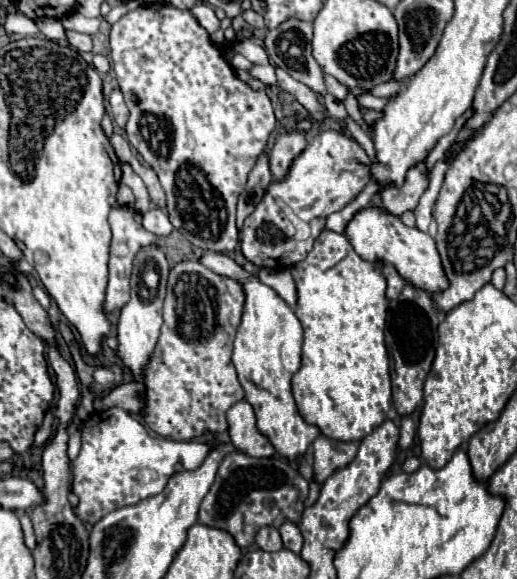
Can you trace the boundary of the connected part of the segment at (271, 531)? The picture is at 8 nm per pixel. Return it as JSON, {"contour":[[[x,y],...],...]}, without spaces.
{"contour":[[[265,526],[257,532],[257,538],[255,538],[257,546],[265,552],[277,552],[283,548],[283,542],[281,542],[281,536],[279,536],[279,530],[277,528],[271,528],[271,526]]]}

